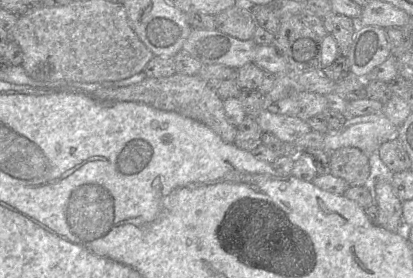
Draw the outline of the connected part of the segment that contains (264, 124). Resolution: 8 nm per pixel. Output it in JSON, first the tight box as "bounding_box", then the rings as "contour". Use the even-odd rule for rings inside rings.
{"bounding_box":[256,109,312,143],"contour":[[[264,109],[256,121],[261,131],[271,133],[284,142],[294,143],[312,129],[307,121],[294,115],[275,114]]]}

